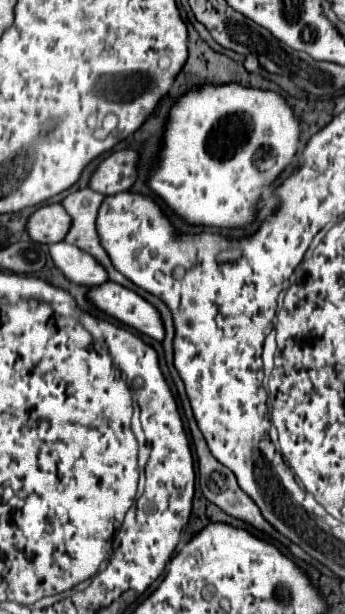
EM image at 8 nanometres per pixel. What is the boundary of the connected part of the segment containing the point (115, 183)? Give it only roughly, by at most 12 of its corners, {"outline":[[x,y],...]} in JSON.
{"outline":[[118,150],[100,160],[88,186],[118,194],[136,180],[136,152]]}

